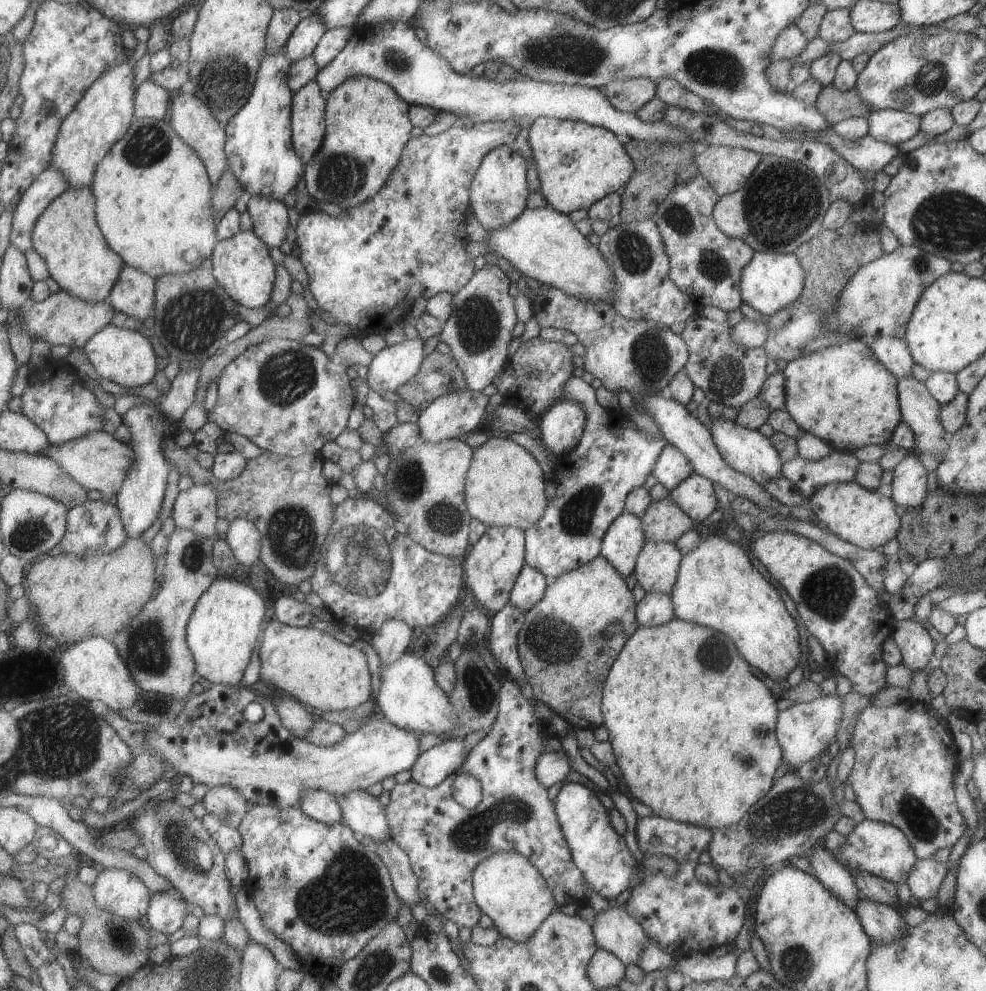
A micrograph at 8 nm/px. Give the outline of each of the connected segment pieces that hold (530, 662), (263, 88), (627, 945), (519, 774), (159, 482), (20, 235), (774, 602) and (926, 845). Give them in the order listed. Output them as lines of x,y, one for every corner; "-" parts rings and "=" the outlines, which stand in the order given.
599,554
591,562
548,581
544,597
524,614
516,643
526,681
532,688
535,700
541,700
553,714
563,717
573,729
593,731
603,722
600,704
604,680
609,667
627,642
627,636
620,631
608,637
602,633
610,625
631,626
631,634
639,628
634,613
636,603
623,580
609,561
=
282,50
272,55
264,54
247,102
224,126
224,151
228,167
240,182
245,196
255,195
282,201
283,196
287,196
304,175
304,164
295,154
291,142
293,92
286,83
289,65
=
611,903
605,911
596,914
591,927
597,948
614,954
624,967
629,964
638,964
643,949
648,945
649,938
639,923
627,914
623,906
=
514,679
503,682
498,695
496,719
486,735
466,754
458,770
479,780
482,797
477,806
466,809
455,802
451,786
457,776
455,773
446,776
434,787
421,786
411,778
404,783
395,783
390,790
390,801
384,808
390,838
407,854
411,870
417,877
421,898
427,898
439,916
455,922
459,929
475,926
481,916
480,908
472,895
473,869
483,859
501,851
519,853
539,871
553,893
555,910
573,917
577,915
580,907
587,903
585,879
571,858
554,811
554,802
549,799
547,788
538,781
534,771
546,742
540,729
540,719
535,716
533,705
521,694
520,687
=
144,400
122,414
122,422
127,425
131,433
129,444
134,450
134,462
130,467
129,474
126,474
125,481
120,486
120,492
116,494
116,505
120,510
121,522
129,537
139,537
144,530
147,530
159,514
163,492
165,492
165,480
171,466
163,458
160,447
163,438
163,421
158,411
156,401
=
53,165
41,174
16,206
11,235
12,244
24,253
34,249
33,233
37,221
44,216
52,202
69,189
69,181
=
709,536
695,550
682,555
678,575
670,592
674,616
701,626
709,626
733,640
739,654
745,662
759,672
763,672
771,680
785,686
787,674
795,666
804,666
799,648
799,634
797,624
787,613
779,594
761,574
749,563
747,554
737,544
729,542
729,539
719,536
=
911,700
888,707
868,703
858,712
849,745
853,747
855,756
847,779
855,795
854,801
860,806
865,819
898,828
918,859
933,857
936,850
949,848
959,840
968,828
953,797
953,778
959,759
947,721
935,709

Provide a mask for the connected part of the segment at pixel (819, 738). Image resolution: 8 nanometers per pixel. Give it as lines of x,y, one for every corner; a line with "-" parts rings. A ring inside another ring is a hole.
834,693
832,695
821,695
818,699
795,703
786,710
779,711
776,718
775,734
778,745
782,750
782,762
788,764
792,769
787,773
795,772
804,762
820,758
829,744
835,738
835,732
841,722
841,700

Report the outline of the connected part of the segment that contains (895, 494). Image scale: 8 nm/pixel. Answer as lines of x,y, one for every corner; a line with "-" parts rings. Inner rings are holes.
908,452
892,472
890,499
896,504
897,509
906,511
921,507
927,494
927,472
919,455

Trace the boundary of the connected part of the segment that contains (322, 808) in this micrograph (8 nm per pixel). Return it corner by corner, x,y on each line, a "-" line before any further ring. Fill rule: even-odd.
304,791
298,806
309,818
323,824
342,823
339,799
333,793

